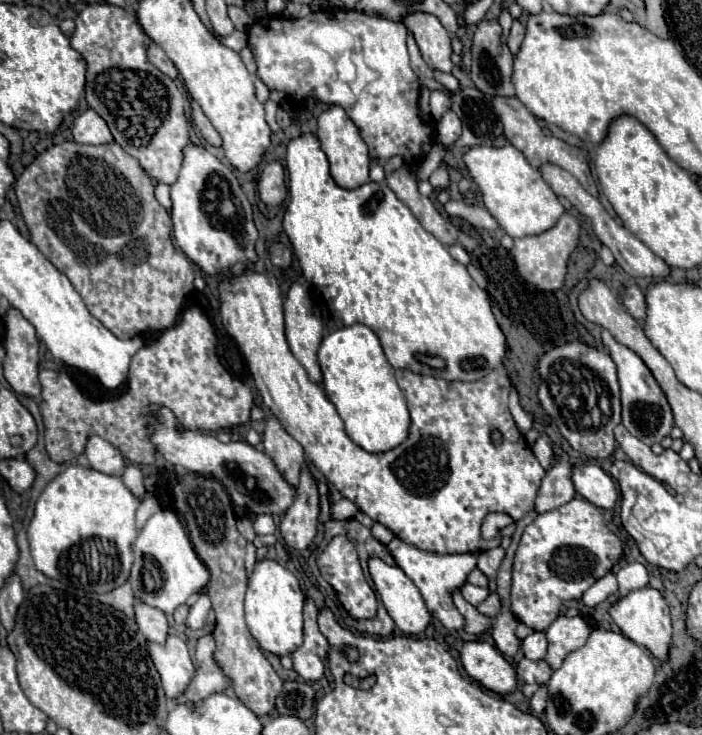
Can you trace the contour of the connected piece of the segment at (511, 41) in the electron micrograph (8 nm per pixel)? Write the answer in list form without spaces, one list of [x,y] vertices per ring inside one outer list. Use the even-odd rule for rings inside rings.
[[[513,19],[513,25],[511,25],[511,31],[509,31],[509,39],[507,39],[507,45],[509,45],[509,49],[511,49],[513,53],[517,53],[519,45],[521,45],[521,41],[523,41],[523,33],[525,33],[523,23],[521,23],[519,19]]]

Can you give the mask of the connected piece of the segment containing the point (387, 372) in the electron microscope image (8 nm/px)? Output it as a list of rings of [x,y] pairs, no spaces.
[[[361,323],[329,333],[319,347],[323,389],[337,407],[353,443],[369,453],[383,453],[407,439],[409,411],[395,381],[395,369],[385,359],[377,335]]]

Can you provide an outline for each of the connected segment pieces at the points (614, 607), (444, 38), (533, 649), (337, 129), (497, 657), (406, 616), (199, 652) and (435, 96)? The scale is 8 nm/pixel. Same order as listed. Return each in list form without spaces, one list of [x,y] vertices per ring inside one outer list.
[[[643,587],[627,593],[625,597],[619,597],[615,603],[609,605],[609,615],[615,621],[615,625],[623,631],[623,635],[627,635],[631,641],[635,641],[641,647],[647,647],[659,659],[667,657],[673,629],[671,629],[669,605],[657,589]]]
[[[407,13],[403,25],[413,33],[415,43],[431,69],[451,71],[451,35],[443,29],[437,17],[431,13]]]
[[[535,631],[535,633],[527,635],[521,641],[521,649],[523,649],[523,653],[525,653],[527,659],[533,659],[533,661],[543,659],[545,653],[547,653],[547,637],[545,637],[545,633],[537,633]]]
[[[331,105],[329,109],[325,109],[319,119],[317,119],[317,137],[321,141],[321,149],[325,151],[329,165],[331,165],[331,177],[335,179],[337,185],[345,187],[345,189],[355,189],[363,183],[369,181],[369,147],[363,141],[359,129],[355,127],[355,123],[347,117],[343,107]]]
[[[467,641],[461,647],[461,663],[471,679],[499,695],[517,687],[517,677],[499,649],[487,641]]]
[[[369,557],[367,561],[369,565],[369,573],[371,573],[371,579],[375,583],[375,589],[379,591],[381,595],[381,601],[387,609],[387,613],[391,615],[391,619],[395,621],[395,625],[409,633],[409,635],[419,635],[425,631],[425,627],[429,625],[429,619],[431,619],[431,613],[427,611],[425,603],[423,603],[423,597],[419,593],[419,589],[413,585],[413,581],[403,573],[401,567],[397,565],[387,565],[383,559],[379,557]]]
[[[211,633],[203,635],[195,643],[195,677],[187,685],[187,689],[173,699],[175,705],[197,705],[215,693],[225,693],[231,687],[229,677],[223,673],[219,663],[213,657],[215,653],[215,639]]]
[[[433,91],[433,93],[431,93],[431,113],[433,113],[433,117],[439,119],[447,109],[449,109],[449,99],[447,99],[447,95],[441,93],[441,91]]]

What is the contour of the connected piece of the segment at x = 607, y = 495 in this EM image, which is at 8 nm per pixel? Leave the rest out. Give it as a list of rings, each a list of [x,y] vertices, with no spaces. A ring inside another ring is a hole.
[[[593,463],[573,465],[571,481],[581,497],[585,497],[587,501],[601,509],[613,509],[617,501],[617,489],[613,479],[601,467]]]

